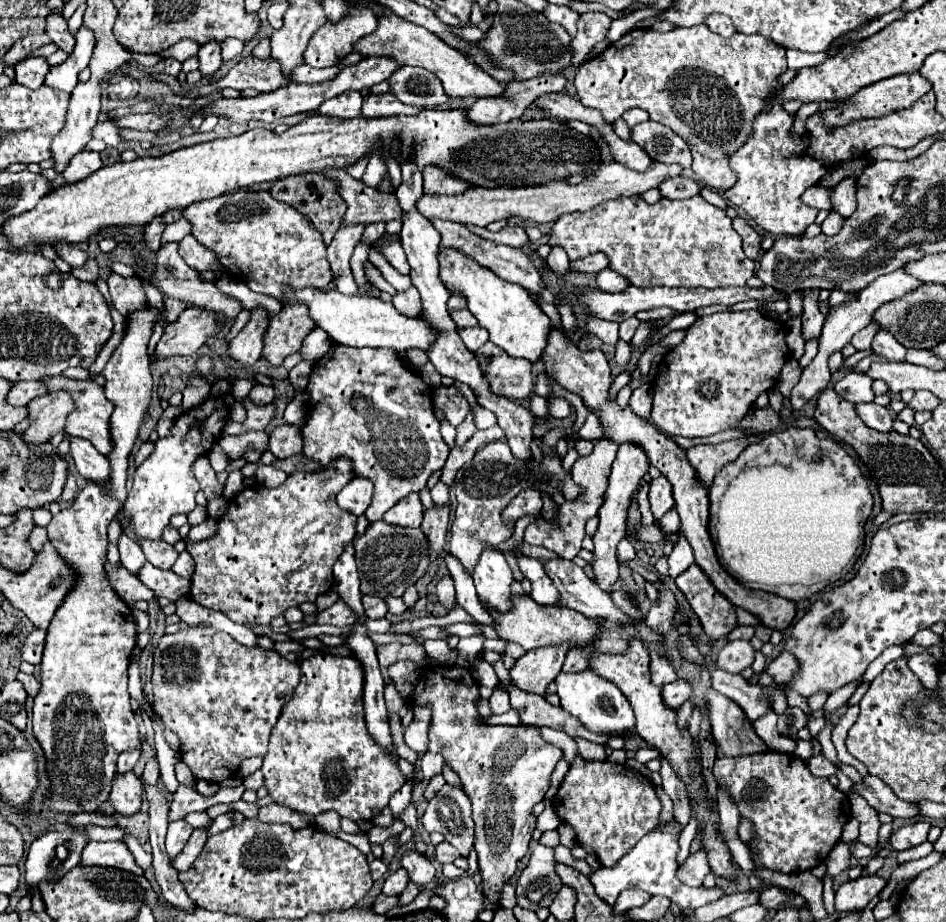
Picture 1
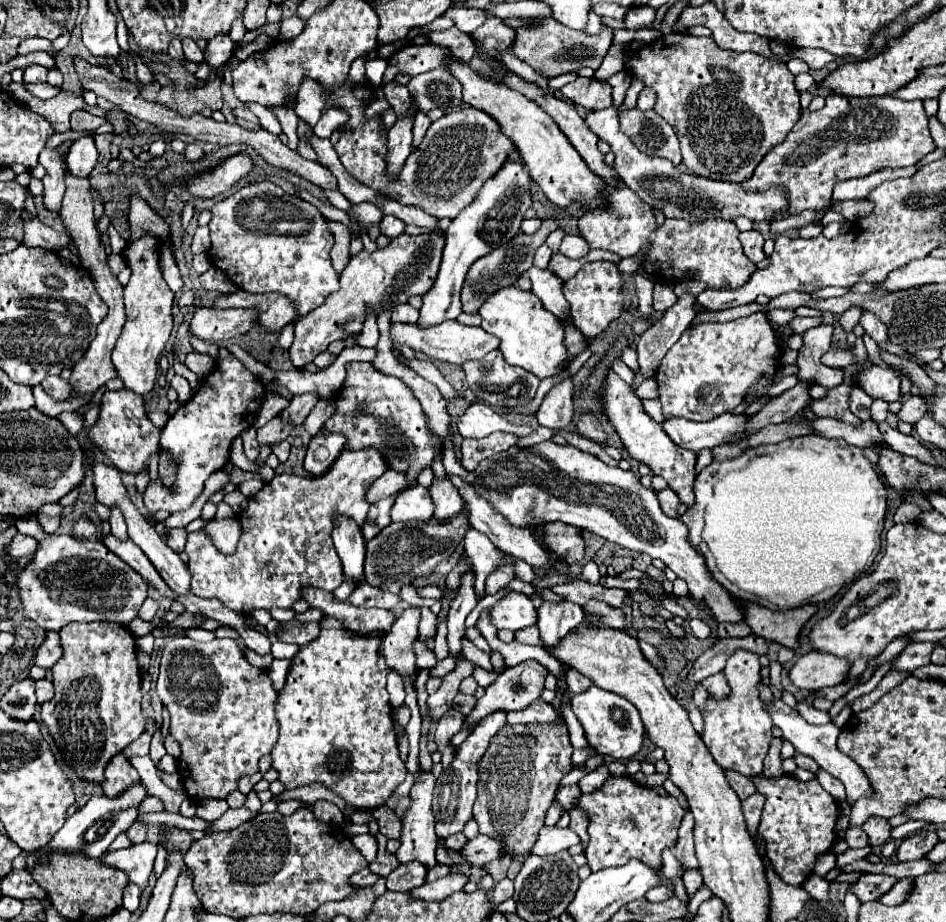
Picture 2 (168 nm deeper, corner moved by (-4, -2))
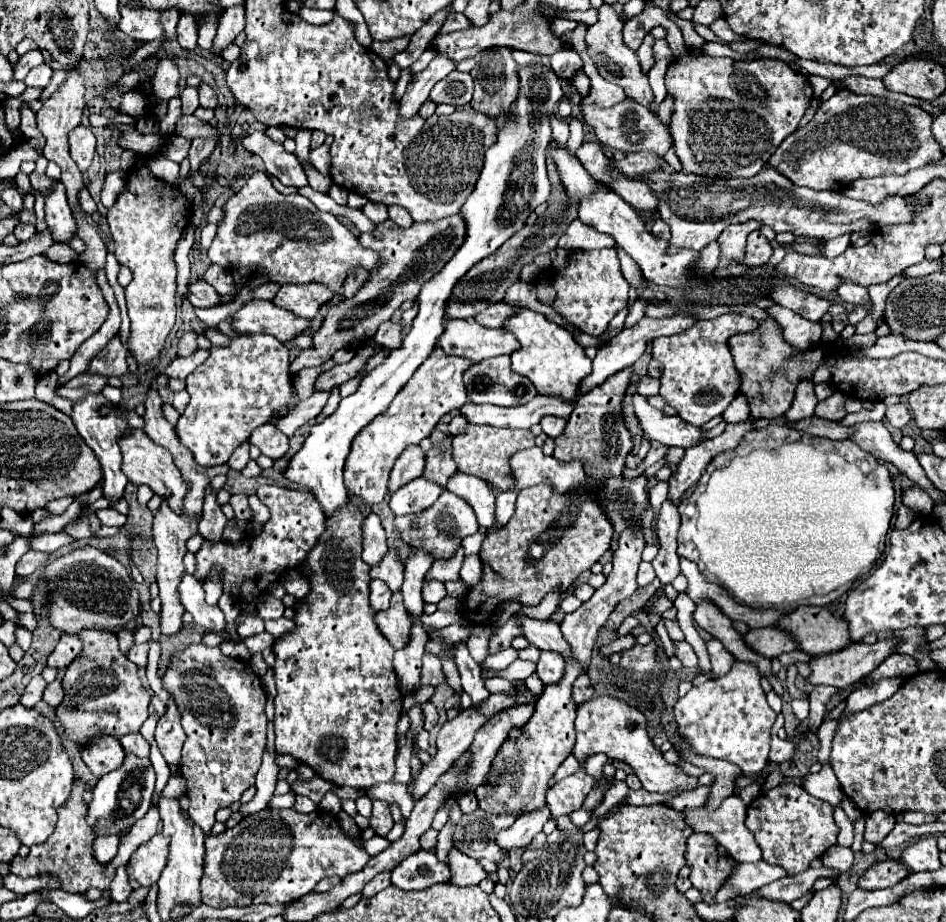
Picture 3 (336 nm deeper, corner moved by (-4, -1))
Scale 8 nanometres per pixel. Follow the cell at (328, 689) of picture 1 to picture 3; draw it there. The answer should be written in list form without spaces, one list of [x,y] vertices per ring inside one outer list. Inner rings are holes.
[[[348,503],[326,517],[326,531],[310,549],[300,573],[310,581],[310,593],[298,599],[294,607],[296,627],[274,641],[276,663],[272,665],[276,681],[276,751],[288,753],[310,765],[320,777],[334,785],[370,789],[376,783],[390,781],[396,765],[396,723],[402,715],[402,693],[394,673],[394,649],[380,633],[370,607],[370,567],[362,561],[362,523],[364,515],[356,503]]]

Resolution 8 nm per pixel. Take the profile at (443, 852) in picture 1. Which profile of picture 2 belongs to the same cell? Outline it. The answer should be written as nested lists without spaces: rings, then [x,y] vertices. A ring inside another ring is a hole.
[[[478,834],[474,840],[468,840],[466,846],[460,850],[460,856],[472,866],[484,866],[500,856],[504,856],[502,844],[494,842],[494,838]]]

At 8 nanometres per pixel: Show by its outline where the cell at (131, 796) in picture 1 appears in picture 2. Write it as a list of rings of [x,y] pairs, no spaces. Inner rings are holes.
[[[118,754],[110,766],[106,766],[106,782],[102,784],[108,798],[118,798],[130,786],[138,784],[138,772],[130,766],[124,754]]]

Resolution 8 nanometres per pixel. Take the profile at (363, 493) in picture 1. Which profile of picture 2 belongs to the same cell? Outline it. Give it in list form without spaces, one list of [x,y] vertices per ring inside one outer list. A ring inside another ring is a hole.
[[[386,470],[378,480],[372,482],[372,486],[366,490],[366,502],[374,504],[386,496],[398,494],[400,490],[406,488],[406,478],[404,474],[396,472],[396,470]]]

